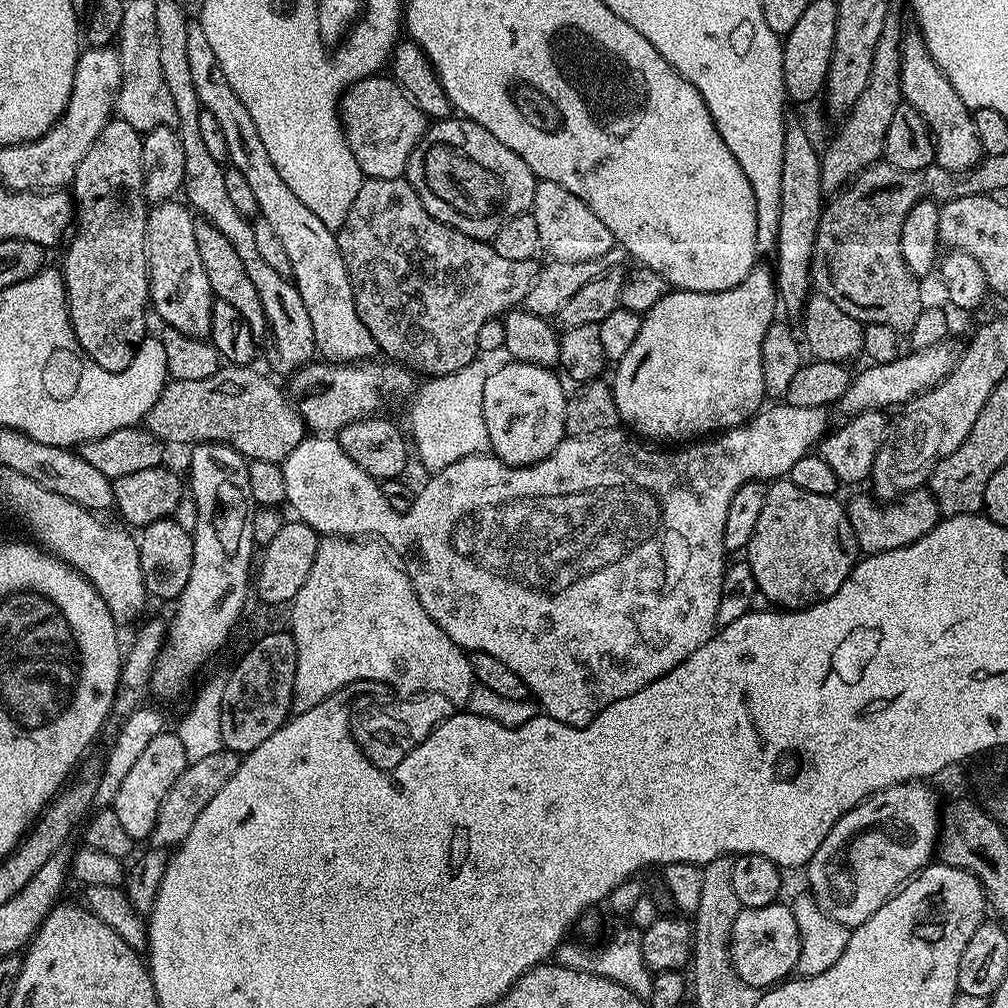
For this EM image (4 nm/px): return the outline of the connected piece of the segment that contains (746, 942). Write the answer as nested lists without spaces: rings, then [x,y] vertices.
[[[783,902],[757,908],[741,907],[738,918],[734,918],[728,949],[742,982],[757,990],[767,990],[781,983],[795,969],[800,953],[800,935],[791,907]]]

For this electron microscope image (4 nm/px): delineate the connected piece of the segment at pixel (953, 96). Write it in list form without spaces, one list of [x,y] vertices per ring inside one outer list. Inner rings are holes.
[[[919,31],[905,35],[900,41],[900,94],[905,105],[920,112],[928,124],[935,143],[935,167],[961,173],[982,159],[978,134],[974,130],[972,112],[958,98],[958,90],[950,86],[950,78],[942,74]]]

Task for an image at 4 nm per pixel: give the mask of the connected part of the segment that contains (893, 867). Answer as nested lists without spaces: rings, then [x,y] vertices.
[[[909,782],[907,784],[890,784],[888,787],[875,792],[872,796],[868,796],[860,804],[855,804],[841,820],[838,820],[831,830],[826,834],[826,838],[822,842],[822,846],[818,846],[818,850],[814,850],[814,854],[810,858],[810,862],[806,865],[806,873],[808,872],[808,884],[810,895],[816,901],[817,906],[823,910],[830,918],[834,918],[834,922],[844,925],[845,928],[851,930],[858,927],[862,922],[866,922],[866,918],[870,918],[870,914],[874,914],[874,910],[878,910],[887,902],[895,892],[899,892],[917,872],[923,868],[927,868],[933,859],[936,850],[936,841],[940,834],[940,825],[942,823],[942,804],[936,801],[934,793],[928,789],[929,785],[924,782]]]

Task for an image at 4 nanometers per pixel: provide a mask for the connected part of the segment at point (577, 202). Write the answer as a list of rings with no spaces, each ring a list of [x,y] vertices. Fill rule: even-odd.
[[[539,181],[534,190],[534,202],[530,209],[534,222],[538,226],[540,248],[549,252],[552,260],[562,262],[590,262],[603,260],[604,255],[614,247],[610,230],[582,202],[582,198],[570,194],[566,186],[558,186],[558,182]]]

